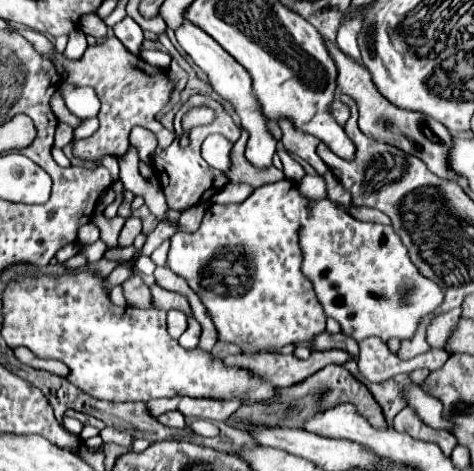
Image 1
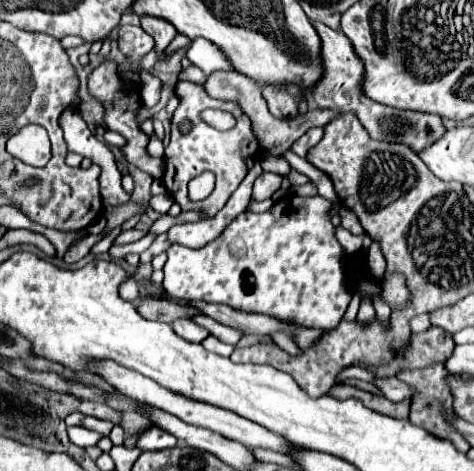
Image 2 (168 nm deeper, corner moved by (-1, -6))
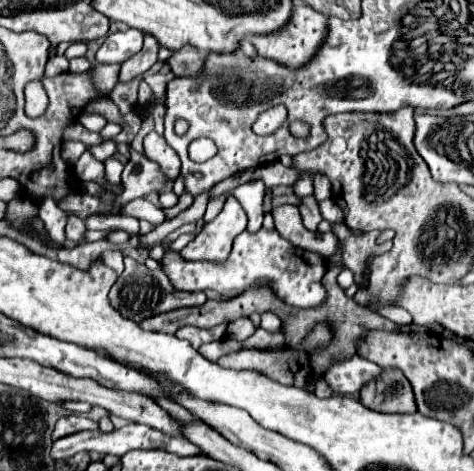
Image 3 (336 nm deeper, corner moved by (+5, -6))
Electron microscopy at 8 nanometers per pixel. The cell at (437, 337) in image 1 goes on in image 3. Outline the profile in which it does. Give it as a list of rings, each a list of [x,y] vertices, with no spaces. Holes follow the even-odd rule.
[[[381,307],[381,309],[377,309],[377,313],[381,313],[383,317],[387,317],[389,321],[393,321],[397,325],[409,325],[413,321],[409,311],[405,311],[403,307]]]

